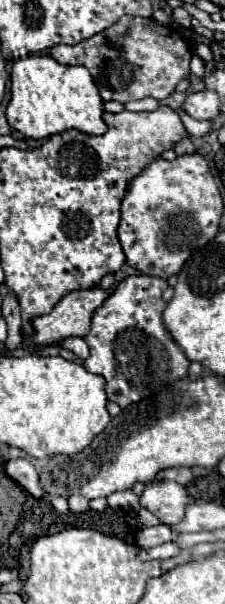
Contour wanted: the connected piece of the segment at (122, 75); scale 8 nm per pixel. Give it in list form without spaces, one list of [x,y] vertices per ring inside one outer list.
[[[123,16],[113,26],[105,28],[105,32],[99,32],[77,46],[57,44],[49,50],[49,54],[61,64],[85,66],[103,100],[117,100],[125,104],[145,96],[155,100],[167,98],[183,78],[191,76],[189,62],[193,58],[193,48],[177,28],[163,26],[153,18]]]

